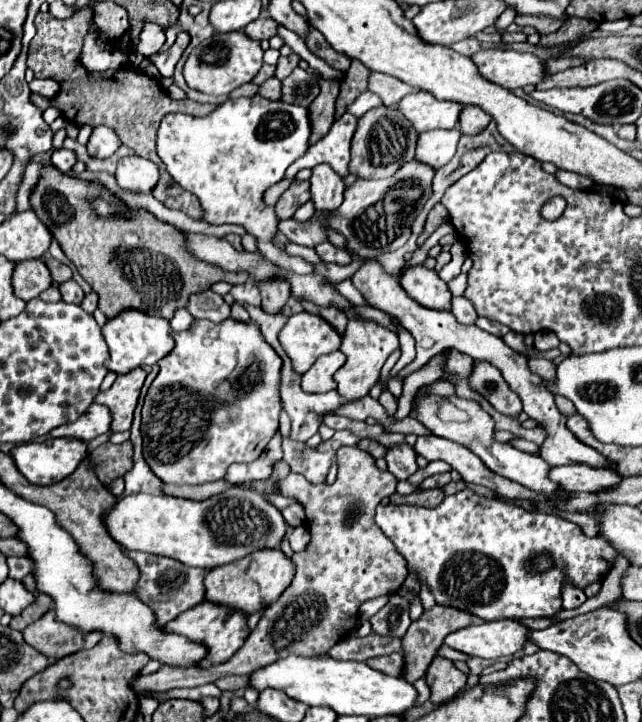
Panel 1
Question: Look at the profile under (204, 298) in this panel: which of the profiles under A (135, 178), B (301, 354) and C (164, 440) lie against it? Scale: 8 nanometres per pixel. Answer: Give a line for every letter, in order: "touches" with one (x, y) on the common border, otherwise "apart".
A: apart
B: apart
C: touches (212, 321)

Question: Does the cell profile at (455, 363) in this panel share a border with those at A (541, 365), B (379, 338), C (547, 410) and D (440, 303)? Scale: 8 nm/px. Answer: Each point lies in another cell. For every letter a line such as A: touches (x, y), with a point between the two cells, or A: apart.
A: apart
B: apart
C: touches (460, 352)
D: apart

